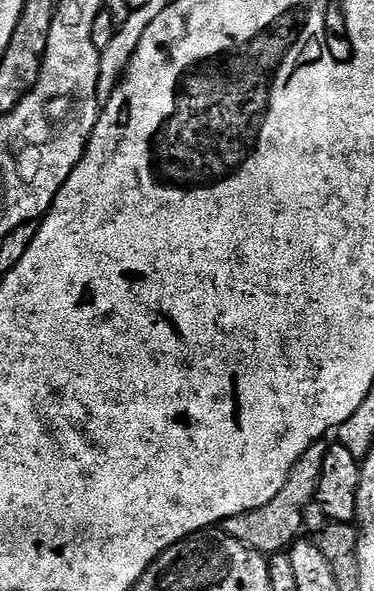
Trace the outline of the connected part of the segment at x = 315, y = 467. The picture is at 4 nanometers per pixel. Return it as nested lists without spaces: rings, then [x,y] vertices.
[[[312,443],[303,453],[303,457],[293,466],[283,489],[271,497],[267,505],[259,509],[251,509],[247,513],[239,513],[235,517],[227,517],[219,525],[220,530],[235,541],[261,552],[266,557],[272,557],[293,546],[295,540],[303,531],[303,513],[309,503],[317,497],[319,473],[323,473],[323,457],[326,444]]]

